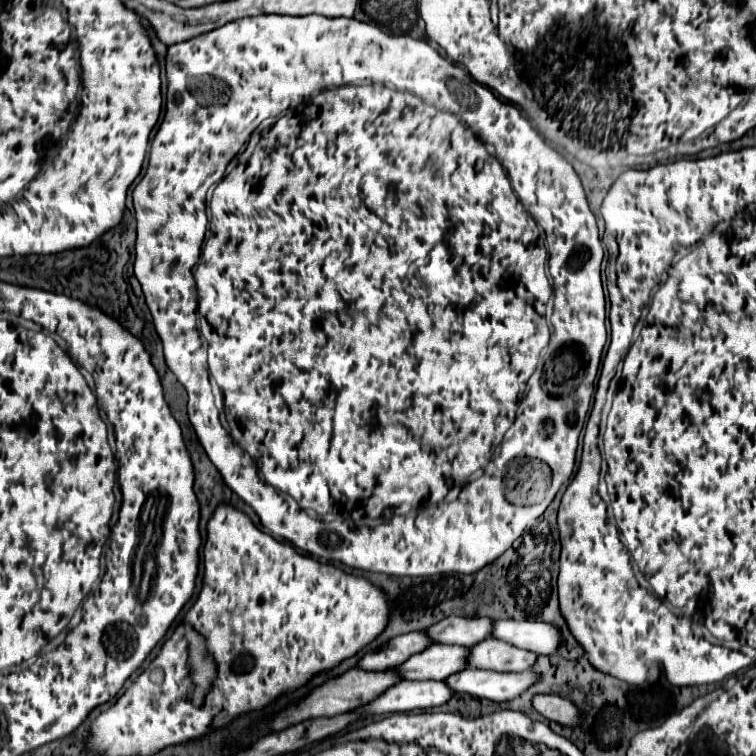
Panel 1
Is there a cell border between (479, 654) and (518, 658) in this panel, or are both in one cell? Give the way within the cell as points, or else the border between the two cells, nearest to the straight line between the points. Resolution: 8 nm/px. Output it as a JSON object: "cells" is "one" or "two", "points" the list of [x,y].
{"cells":"one","points":[[486,646]]}

